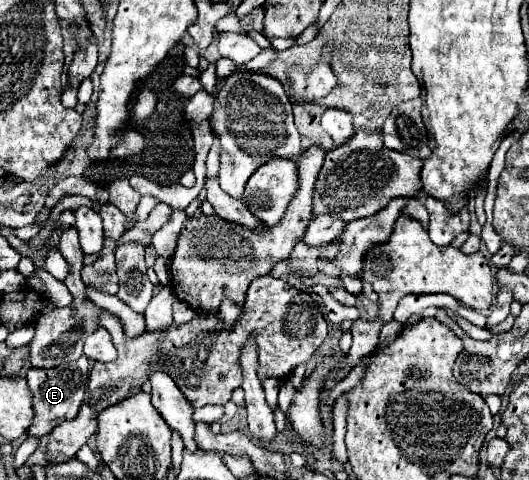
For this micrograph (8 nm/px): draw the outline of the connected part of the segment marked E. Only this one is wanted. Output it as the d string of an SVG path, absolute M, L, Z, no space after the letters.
M80 357L78 361L72 361L72 363L66 363L64 367L54 367L54 369L30 367L26 381L32 391L34 419L28 427L28 435L40 439L48 435L58 423L74 419L78 415L78 409L82 405L82 399L88 387L88 375L90 375L90 361L86 357Z

